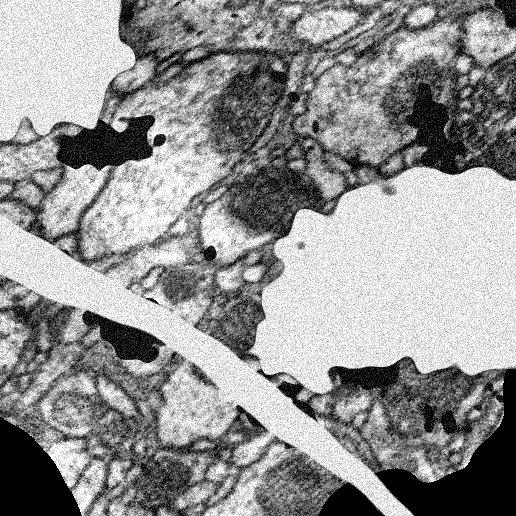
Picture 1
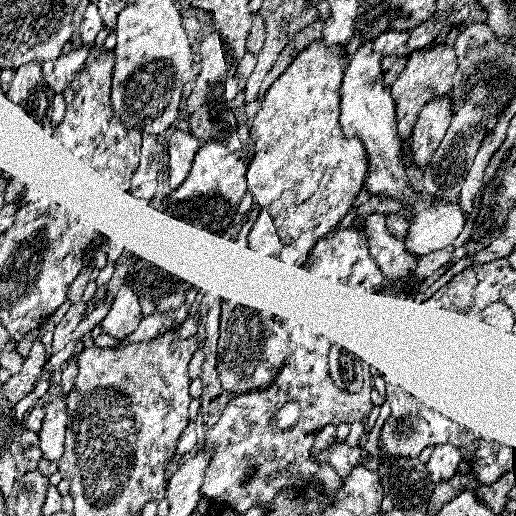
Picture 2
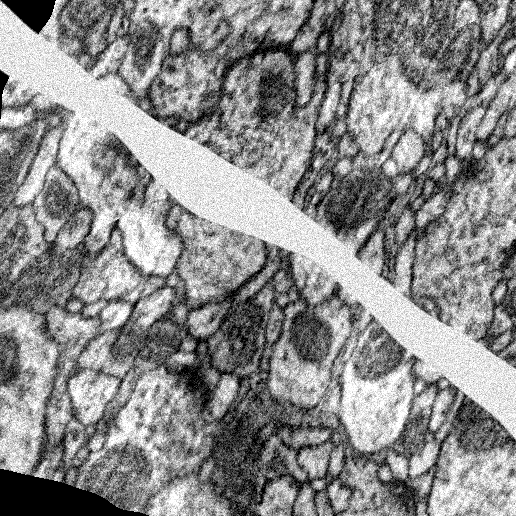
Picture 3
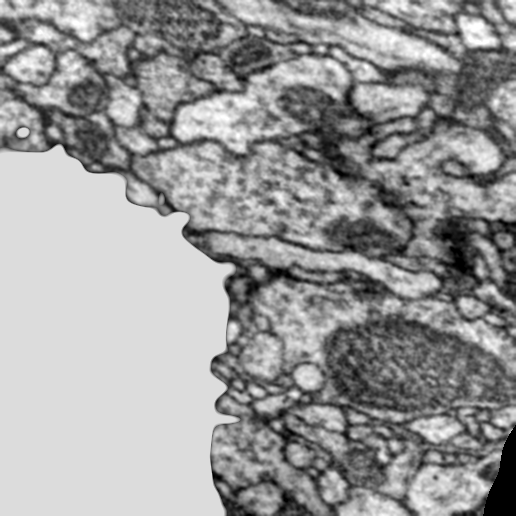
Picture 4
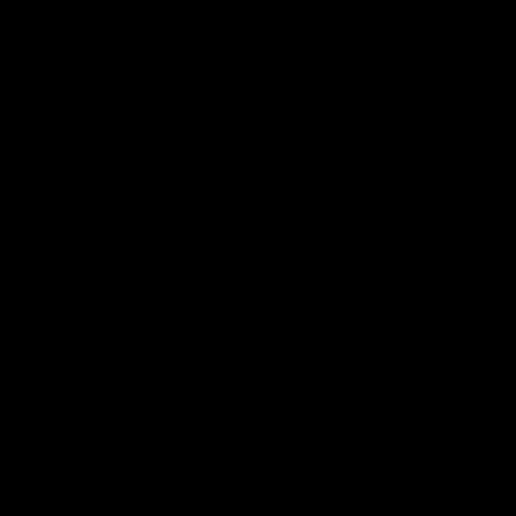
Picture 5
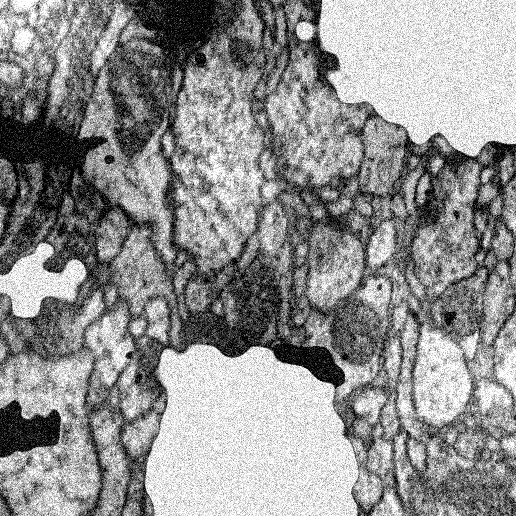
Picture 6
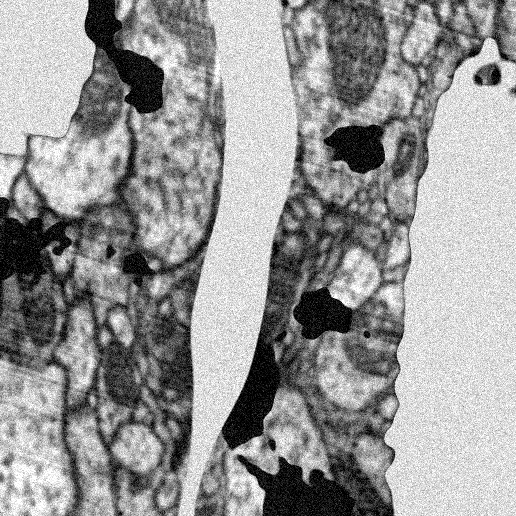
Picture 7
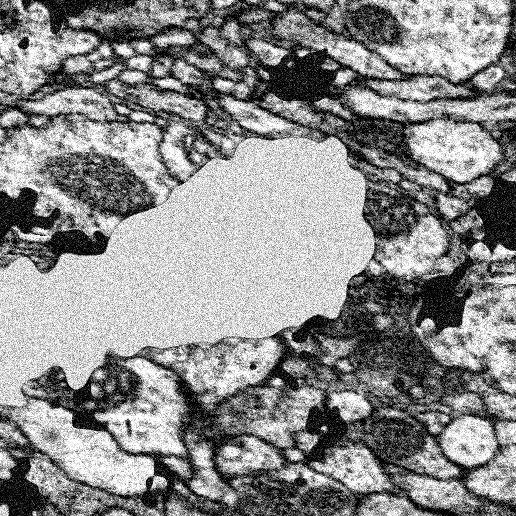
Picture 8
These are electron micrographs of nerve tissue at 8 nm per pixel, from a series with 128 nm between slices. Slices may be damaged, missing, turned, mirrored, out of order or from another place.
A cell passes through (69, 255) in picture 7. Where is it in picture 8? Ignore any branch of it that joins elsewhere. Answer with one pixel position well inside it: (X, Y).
(243, 453)

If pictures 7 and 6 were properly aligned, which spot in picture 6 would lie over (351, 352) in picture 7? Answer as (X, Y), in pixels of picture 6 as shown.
(342, 346)

